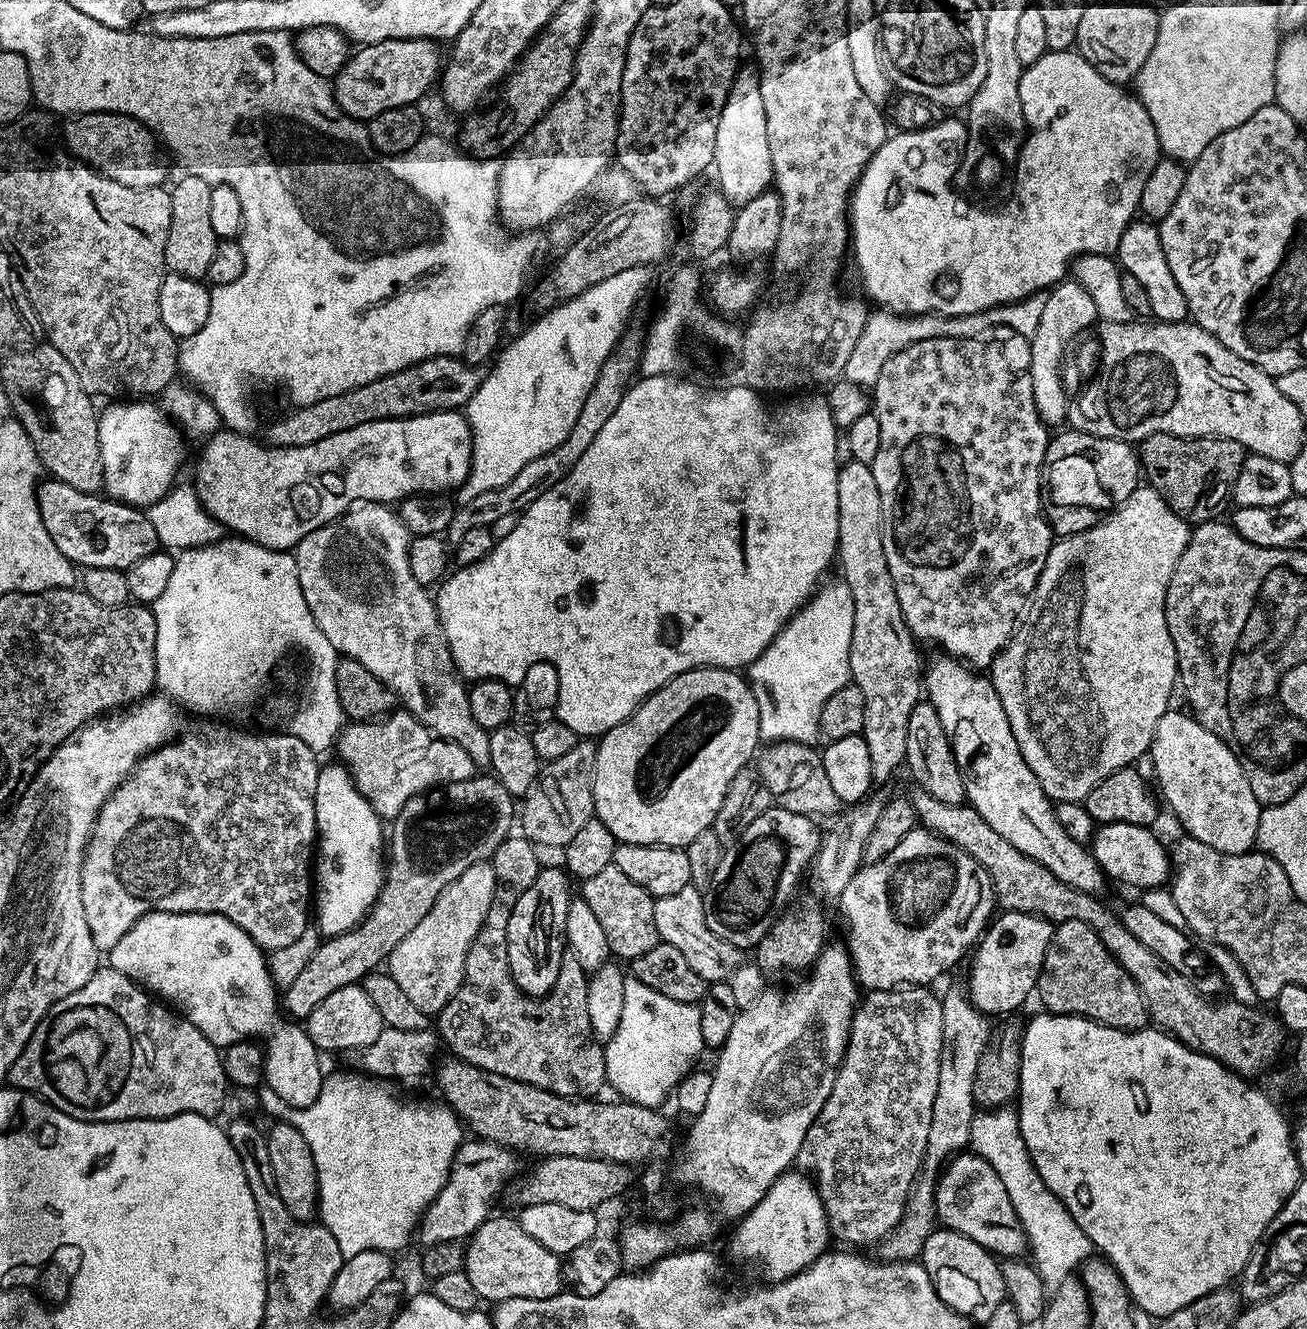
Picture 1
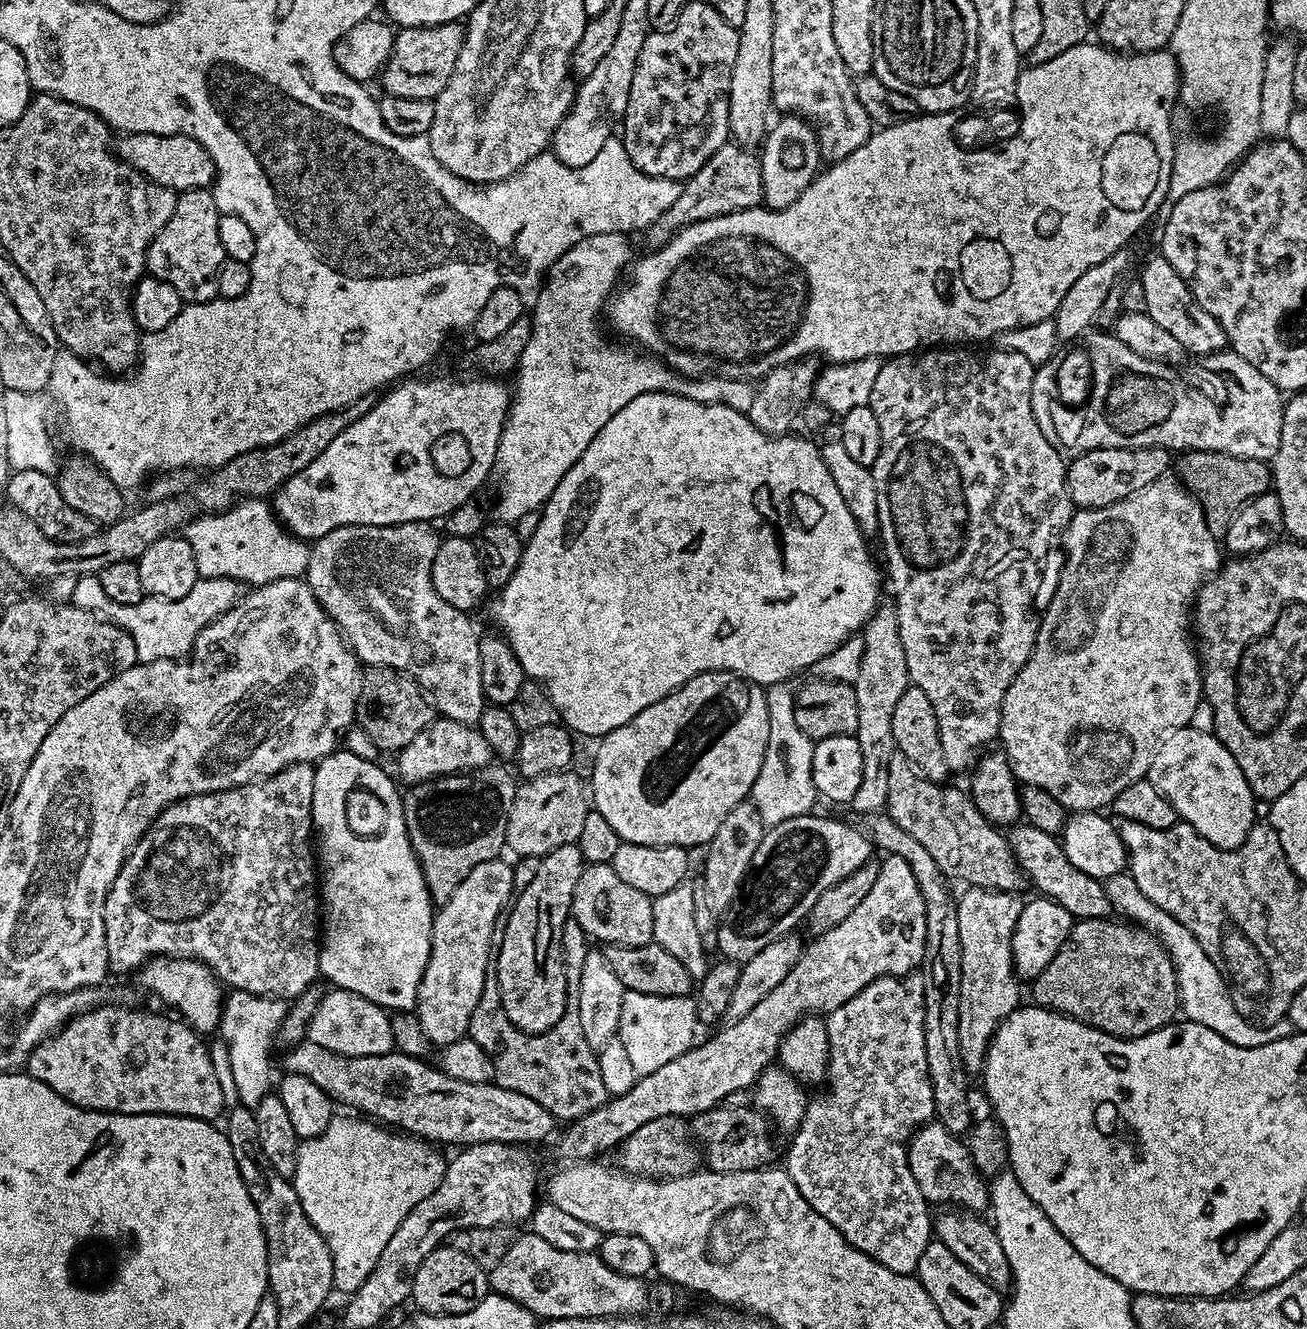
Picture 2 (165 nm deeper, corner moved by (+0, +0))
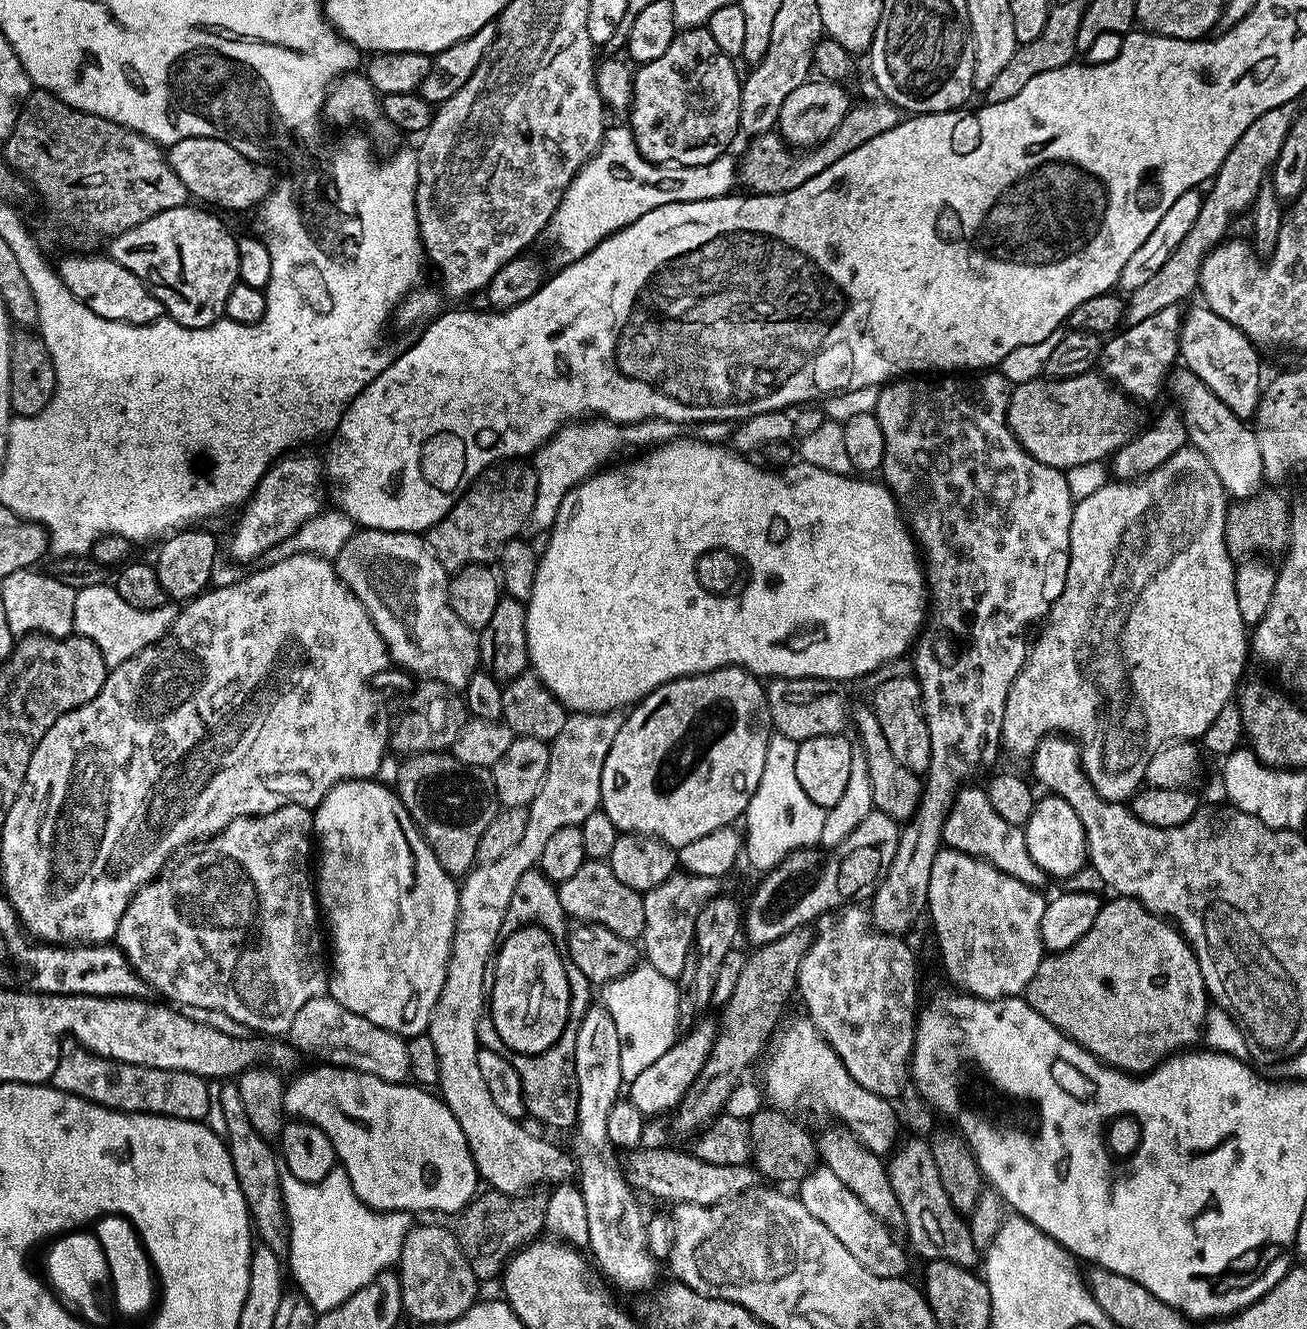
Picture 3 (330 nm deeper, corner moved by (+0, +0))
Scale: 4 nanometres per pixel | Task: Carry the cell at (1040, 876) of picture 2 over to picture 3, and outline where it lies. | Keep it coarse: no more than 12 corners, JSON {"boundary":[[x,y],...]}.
{"boundary":[[965,786],[944,823],[943,843],[1043,889],[1023,827]]}

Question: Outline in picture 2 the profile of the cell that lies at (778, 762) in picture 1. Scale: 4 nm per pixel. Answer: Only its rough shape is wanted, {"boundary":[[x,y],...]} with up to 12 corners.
{"boundary":[[887,811],[863,813],[881,853],[902,858],[926,902],[922,971],[935,1119],[974,1123],[958,1042],[957,897],[926,846]]}

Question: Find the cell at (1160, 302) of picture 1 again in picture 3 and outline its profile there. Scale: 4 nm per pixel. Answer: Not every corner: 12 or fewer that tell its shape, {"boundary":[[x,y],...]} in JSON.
{"boundary":[[1187,309],[1179,359],[1234,414],[1259,406],[1260,356],[1226,318]]}

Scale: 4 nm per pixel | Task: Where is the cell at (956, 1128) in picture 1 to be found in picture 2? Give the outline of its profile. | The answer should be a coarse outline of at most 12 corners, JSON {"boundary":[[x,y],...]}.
{"boundary":[[959,893],[958,1042],[969,1077],[1021,1007],[1012,961],[1025,901]]}

